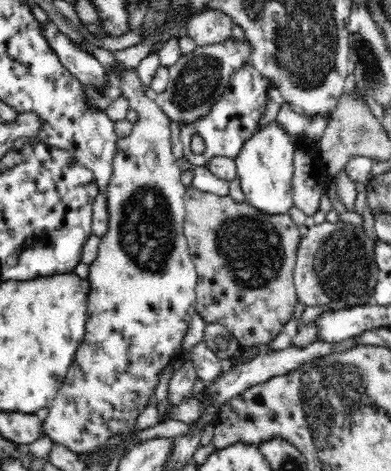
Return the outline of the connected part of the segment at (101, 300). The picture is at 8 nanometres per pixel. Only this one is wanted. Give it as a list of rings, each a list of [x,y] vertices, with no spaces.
[[[69,22],[62,23],[61,26],[58,27],[58,30],[73,40],[81,50],[87,51],[87,53],[95,57],[107,70],[113,71],[113,73],[117,75],[117,79],[121,81],[121,84],[119,84],[121,96],[129,100],[130,108],[137,110],[139,116],[129,136],[117,140],[117,152],[115,152],[115,156],[113,156],[112,160],[111,178],[109,178],[109,184],[107,184],[107,188],[105,188],[109,215],[108,230],[107,233],[101,237],[95,261],[89,265],[90,271],[87,279],[89,283],[91,283],[91,292],[89,292],[87,298],[86,331],[80,346],[77,348],[73,363],[61,382],[59,392],[53,397],[53,400],[50,401],[42,413],[44,432],[46,436],[50,438],[50,442],[66,446],[70,451],[76,454],[87,454],[95,453],[99,448],[105,446],[112,436],[117,435],[119,440],[124,440],[127,437],[127,434],[135,428],[137,416],[145,410],[149,398],[156,393],[156,388],[159,384],[159,375],[165,372],[165,370],[171,367],[177,360],[181,359],[180,353],[181,350],[183,350],[184,338],[188,331],[189,321],[195,312],[198,276],[195,263],[193,263],[193,256],[191,251],[189,251],[189,244],[184,234],[186,186],[180,179],[182,170],[180,169],[179,159],[177,159],[171,151],[170,118],[162,111],[162,108],[155,102],[152,95],[147,93],[145,95],[145,90],[143,90],[144,84],[136,71],[137,67],[124,68],[124,64],[117,62],[116,52],[105,50],[105,48],[97,48],[95,44],[89,44],[89,42],[83,42],[83,34],[77,30],[76,26],[73,26],[73,24]]]

